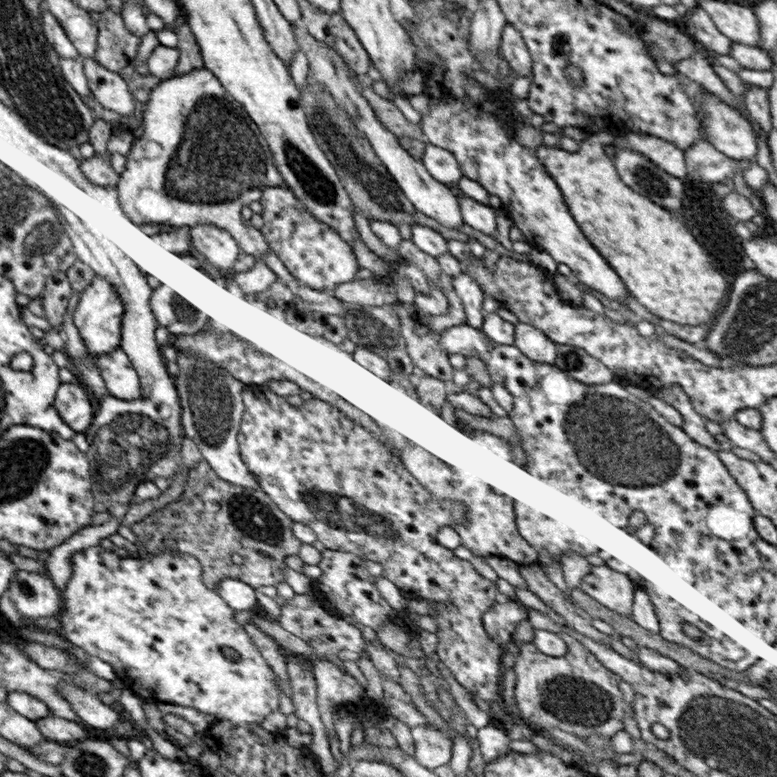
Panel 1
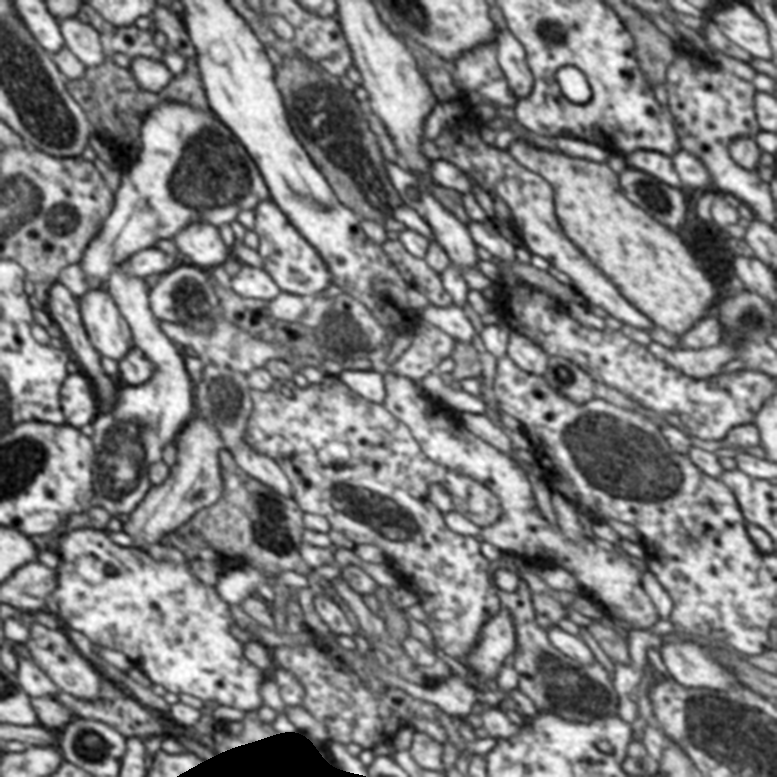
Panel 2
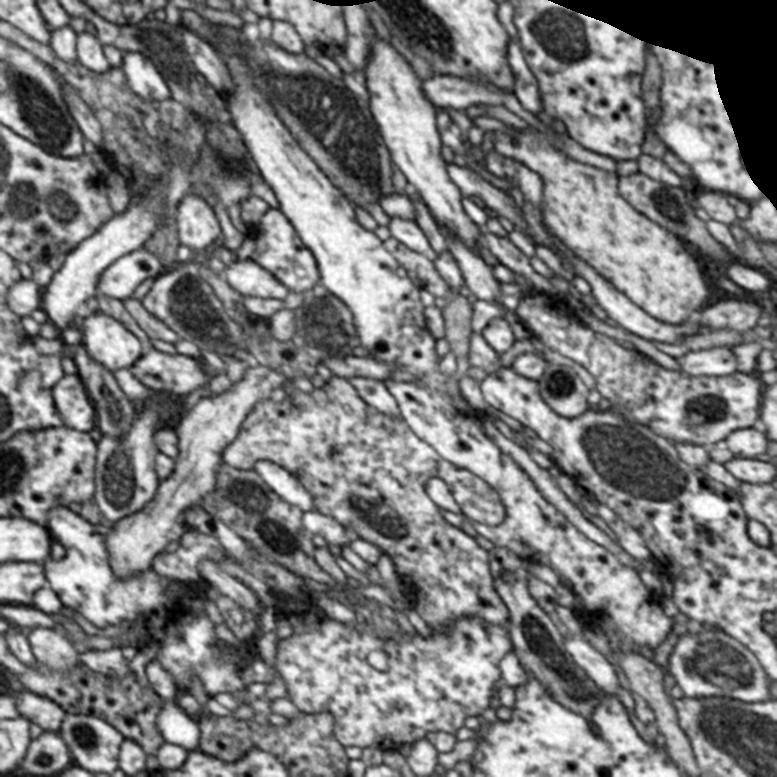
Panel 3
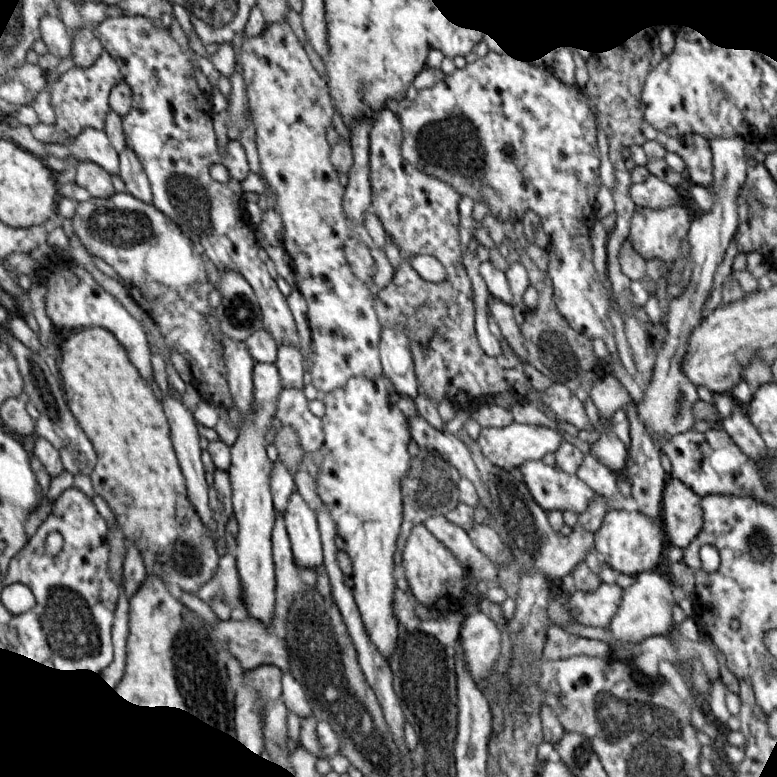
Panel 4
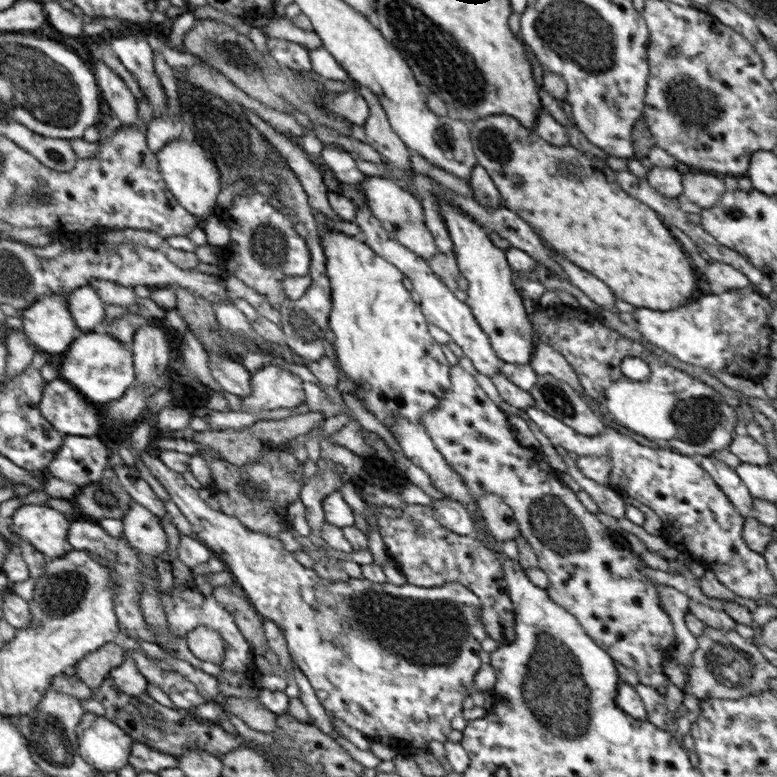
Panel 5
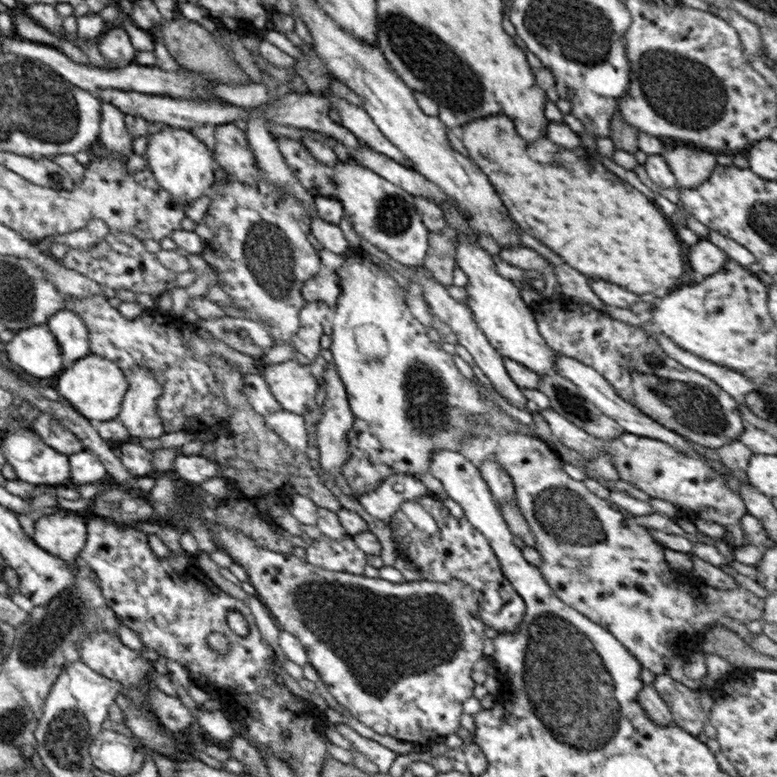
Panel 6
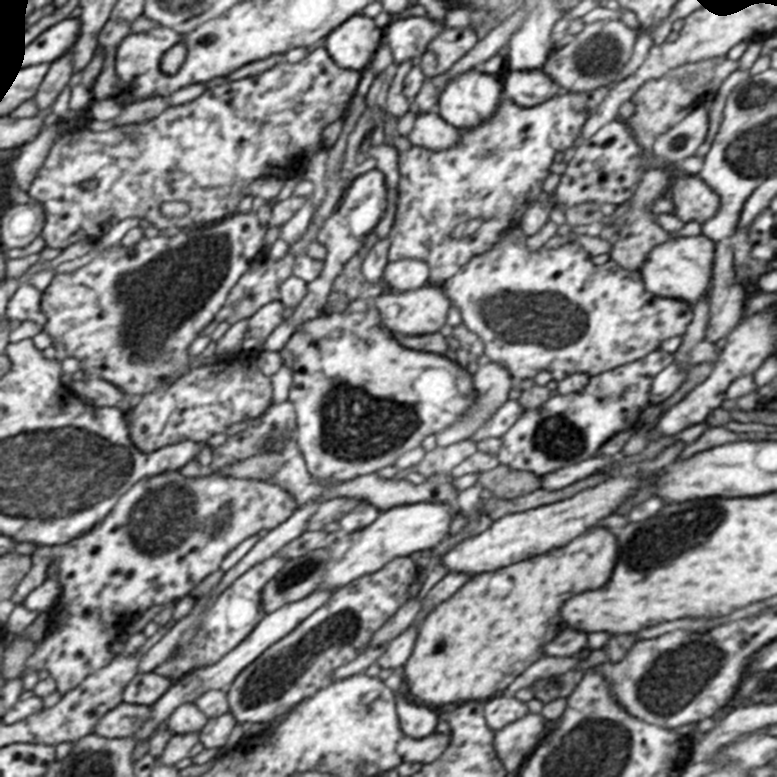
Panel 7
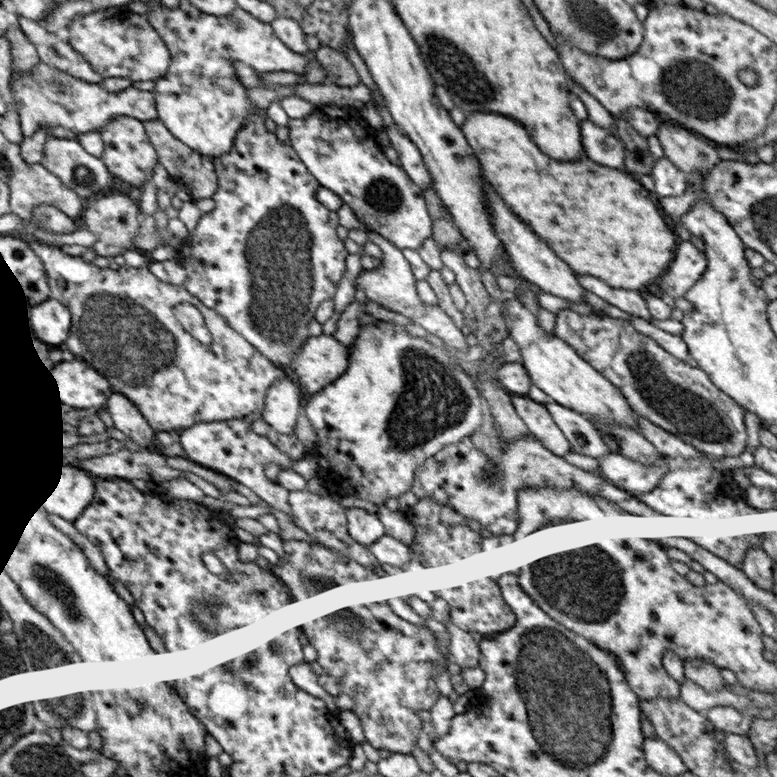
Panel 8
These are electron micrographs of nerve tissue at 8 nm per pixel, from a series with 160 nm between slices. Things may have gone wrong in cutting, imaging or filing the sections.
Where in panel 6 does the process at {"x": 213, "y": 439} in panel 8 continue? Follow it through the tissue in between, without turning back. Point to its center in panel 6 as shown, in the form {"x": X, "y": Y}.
{"x": 193, "y": 469}

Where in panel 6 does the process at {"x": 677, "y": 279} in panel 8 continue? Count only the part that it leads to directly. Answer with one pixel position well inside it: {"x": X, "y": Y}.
{"x": 706, "y": 259}

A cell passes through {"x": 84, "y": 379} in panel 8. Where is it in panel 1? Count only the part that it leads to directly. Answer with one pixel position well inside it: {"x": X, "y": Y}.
{"x": 99, "y": 314}

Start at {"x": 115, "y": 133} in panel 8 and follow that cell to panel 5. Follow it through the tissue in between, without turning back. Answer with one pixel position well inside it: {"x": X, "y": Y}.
{"x": 115, "y": 90}

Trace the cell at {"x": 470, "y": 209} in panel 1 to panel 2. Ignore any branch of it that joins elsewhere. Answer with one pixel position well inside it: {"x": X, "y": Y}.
{"x": 485, "y": 234}

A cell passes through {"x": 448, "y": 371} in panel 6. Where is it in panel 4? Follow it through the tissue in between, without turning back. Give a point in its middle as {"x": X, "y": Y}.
{"x": 364, "y": 460}

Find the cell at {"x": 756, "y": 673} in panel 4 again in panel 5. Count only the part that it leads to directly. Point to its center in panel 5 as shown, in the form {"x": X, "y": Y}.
{"x": 4, "y": 412}

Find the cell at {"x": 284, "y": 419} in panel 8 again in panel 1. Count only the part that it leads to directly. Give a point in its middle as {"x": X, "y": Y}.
{"x": 123, "y": 382}

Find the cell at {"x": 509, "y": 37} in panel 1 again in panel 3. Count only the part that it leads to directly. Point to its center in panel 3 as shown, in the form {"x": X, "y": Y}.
{"x": 526, "y": 89}

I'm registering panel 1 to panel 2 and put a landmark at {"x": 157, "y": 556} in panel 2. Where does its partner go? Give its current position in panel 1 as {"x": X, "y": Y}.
{"x": 150, "y": 566}

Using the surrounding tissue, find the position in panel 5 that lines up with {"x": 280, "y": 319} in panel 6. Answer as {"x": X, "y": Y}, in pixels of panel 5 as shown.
{"x": 283, "y": 315}

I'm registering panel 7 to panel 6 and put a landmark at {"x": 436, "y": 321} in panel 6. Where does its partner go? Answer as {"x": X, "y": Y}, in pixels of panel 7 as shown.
{"x": 438, "y": 454}

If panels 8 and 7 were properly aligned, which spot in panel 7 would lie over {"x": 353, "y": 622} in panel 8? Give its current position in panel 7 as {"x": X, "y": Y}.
{"x": 182, "y": 293}

